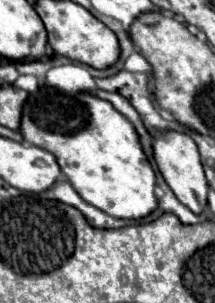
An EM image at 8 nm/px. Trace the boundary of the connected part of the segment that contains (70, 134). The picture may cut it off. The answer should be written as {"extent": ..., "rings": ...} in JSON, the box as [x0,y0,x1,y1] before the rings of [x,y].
{"extent":[20,88,156,220],"rings":[[[42,88],[30,94],[20,132],[26,142],[52,152],[74,190],[92,206],[122,220],[142,220],[156,210],[156,174],[142,150],[140,136],[110,102],[94,94],[64,94]]]}

